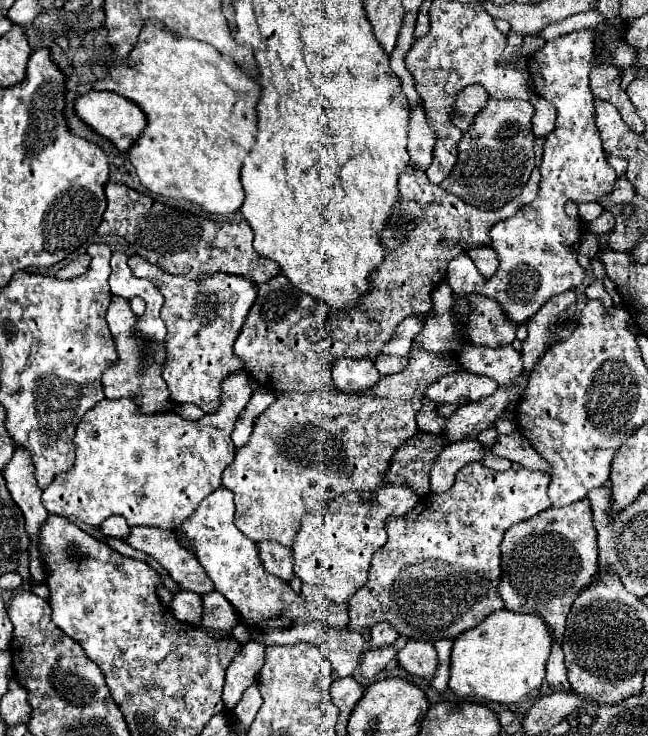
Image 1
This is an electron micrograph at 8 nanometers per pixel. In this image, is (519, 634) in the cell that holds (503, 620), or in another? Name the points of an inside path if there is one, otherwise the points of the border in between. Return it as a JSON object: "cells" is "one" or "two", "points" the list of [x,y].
{"cells":"one","points":[[511,626]]}

